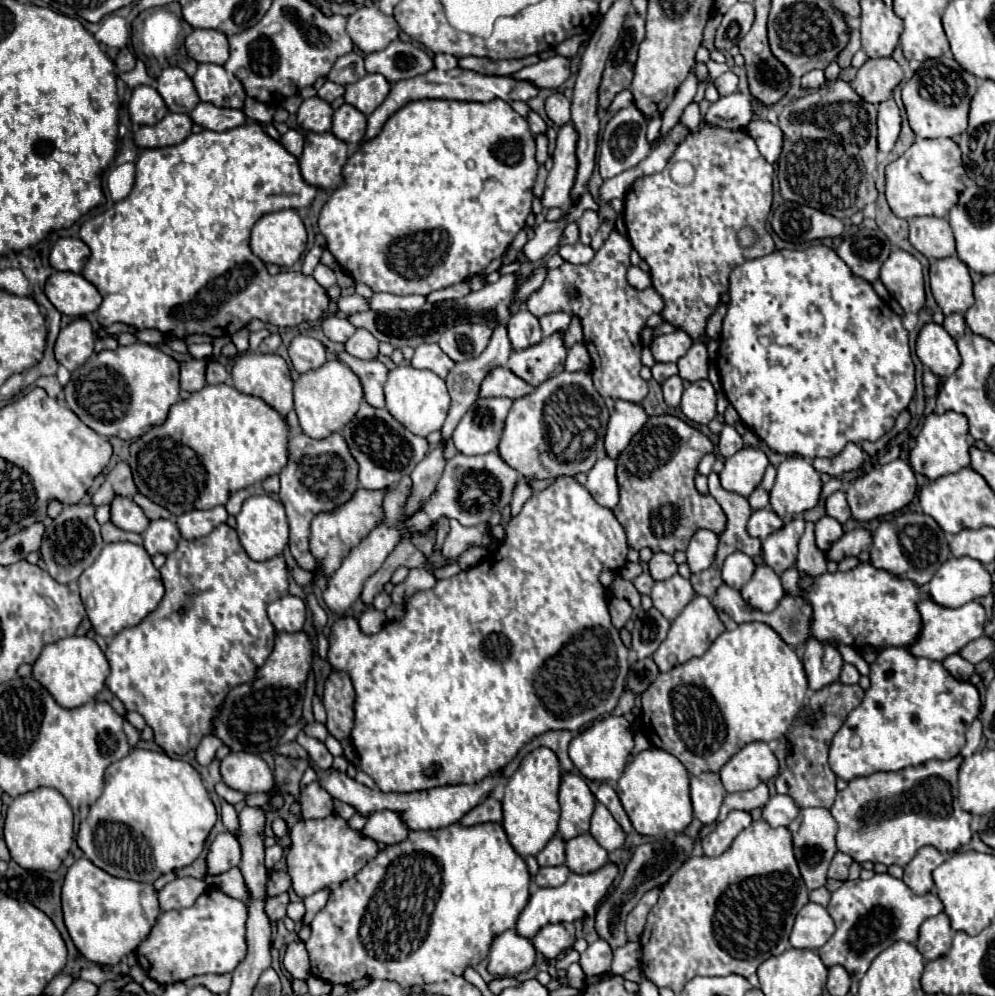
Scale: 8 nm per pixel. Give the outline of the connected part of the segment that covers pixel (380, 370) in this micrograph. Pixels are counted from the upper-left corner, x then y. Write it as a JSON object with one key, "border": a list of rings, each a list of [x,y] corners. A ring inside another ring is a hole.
{"border":[[[343,354],[343,362],[357,374],[357,378],[363,384],[363,394],[365,402],[375,406],[375,408],[385,408],[385,398],[383,398],[383,384],[387,380],[387,368],[379,360],[357,360],[349,354]]]}

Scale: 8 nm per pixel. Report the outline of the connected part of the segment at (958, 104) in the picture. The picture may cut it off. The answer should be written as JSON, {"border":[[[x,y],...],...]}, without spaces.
{"border":[[[953,58],[927,60],[903,86],[903,104],[911,130],[919,138],[955,138],[967,128],[969,102],[977,90],[977,78],[965,72]]]}

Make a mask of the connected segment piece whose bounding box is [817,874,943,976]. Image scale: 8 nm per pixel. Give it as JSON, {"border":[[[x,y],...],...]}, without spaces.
{"border":[[[875,874],[869,880],[843,882],[843,886],[831,894],[827,912],[835,920],[837,930],[831,936],[831,940],[817,950],[821,962],[827,968],[839,964],[849,974],[863,976],[871,962],[891,944],[899,940],[911,944],[917,942],[919,926],[927,918],[943,912],[943,904],[933,892],[917,896],[903,884],[903,880],[897,880],[889,874]]]}

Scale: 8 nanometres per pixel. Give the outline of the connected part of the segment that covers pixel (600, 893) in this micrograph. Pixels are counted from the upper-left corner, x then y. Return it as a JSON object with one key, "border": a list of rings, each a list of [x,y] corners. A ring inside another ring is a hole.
{"border":[[[607,862],[605,866],[601,866],[599,870],[595,870],[591,874],[571,872],[567,882],[559,888],[535,888],[535,892],[529,898],[529,904],[525,906],[525,910],[521,912],[521,916],[517,920],[517,932],[525,938],[533,938],[549,922],[553,922],[553,924],[555,922],[575,922],[585,916],[595,916],[599,902],[607,894],[609,886],[613,884],[617,874],[619,874],[619,866],[613,862]]]}

